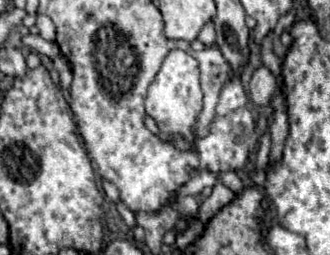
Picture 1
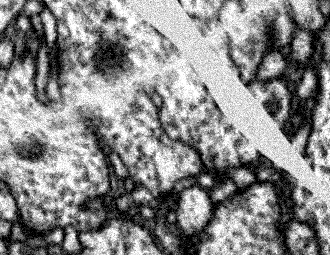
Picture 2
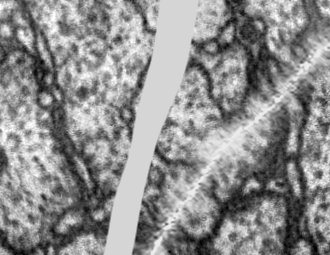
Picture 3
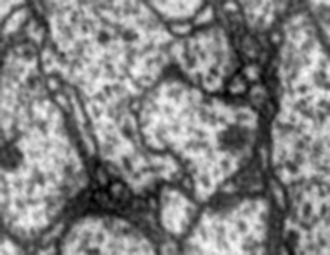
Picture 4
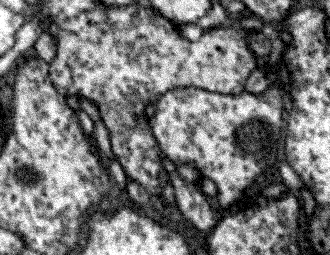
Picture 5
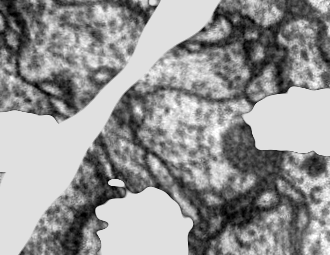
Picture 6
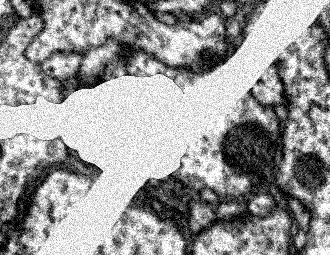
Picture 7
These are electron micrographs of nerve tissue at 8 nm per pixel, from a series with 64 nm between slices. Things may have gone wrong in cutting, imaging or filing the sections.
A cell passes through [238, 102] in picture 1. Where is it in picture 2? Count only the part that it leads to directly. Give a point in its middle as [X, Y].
[273, 67]

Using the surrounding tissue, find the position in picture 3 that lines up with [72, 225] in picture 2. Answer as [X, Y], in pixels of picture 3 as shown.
[54, 245]

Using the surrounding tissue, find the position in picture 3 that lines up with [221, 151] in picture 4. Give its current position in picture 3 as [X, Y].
[243, 152]

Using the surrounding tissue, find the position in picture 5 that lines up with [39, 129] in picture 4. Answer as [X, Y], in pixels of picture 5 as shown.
[58, 144]

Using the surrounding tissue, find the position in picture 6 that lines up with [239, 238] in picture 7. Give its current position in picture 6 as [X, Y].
[248, 237]

